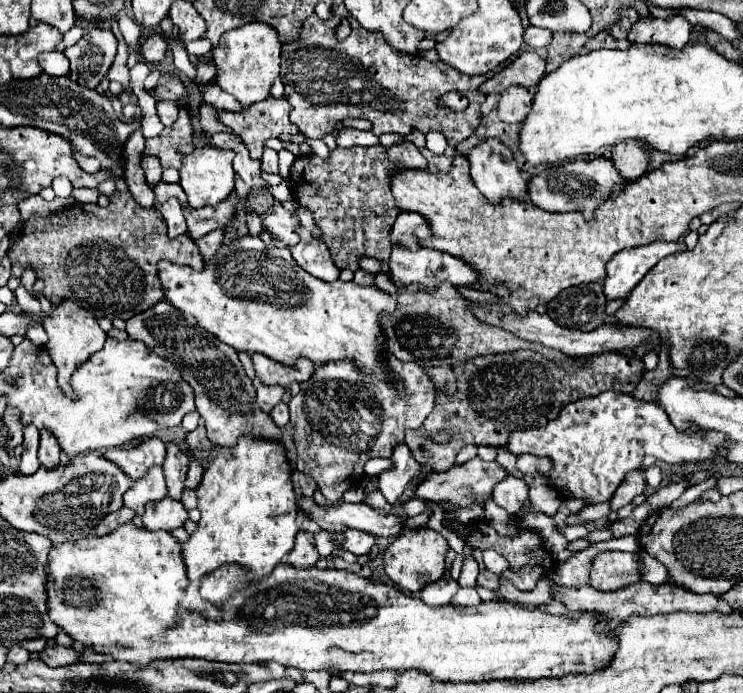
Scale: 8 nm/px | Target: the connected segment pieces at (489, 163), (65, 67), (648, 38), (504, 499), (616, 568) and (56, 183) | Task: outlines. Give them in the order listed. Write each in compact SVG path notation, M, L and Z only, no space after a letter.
M487 138L473 146L467 152L467 158L471 162L471 178L479 192L489 200L489 202L501 202L503 198L513 198L513 200L523 200L527 196L527 182L521 178L519 166L513 158L513 152L495 138Z
M43 52L37 56L39 66L47 76L67 76L69 72L69 60L63 56L63 52Z
M671 16L667 20L657 18L639 18L631 30L627 40L639 44L665 44L671 48L683 48L689 42L691 24L683 16Z
M507 476L505 480L501 480L495 490L493 490L493 500L497 506L505 508L509 514L517 514L521 510L521 506L527 500L527 484L523 478L515 478L515 476Z
M599 552L593 558L589 586L601 592L615 592L639 580L639 556L631 552Z
M65 176L57 177L52 182L52 188L56 196L61 198L67 198L71 195L73 187Z

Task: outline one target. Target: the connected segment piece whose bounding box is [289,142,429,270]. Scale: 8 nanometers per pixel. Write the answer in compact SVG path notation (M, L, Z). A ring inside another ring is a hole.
M401 142L395 146L353 146L353 148L335 148L329 160L321 160L315 154L301 154L295 158L289 184L297 202L311 210L315 224L321 230L321 240L329 246L331 256L339 268L357 270L359 256L371 256L379 262L387 262L391 254L389 230L399 216L389 190L389 176L395 168L421 168L429 164L419 154L411 142ZM333 224L337 226L333 234ZM353 224L353 226L351 226Z

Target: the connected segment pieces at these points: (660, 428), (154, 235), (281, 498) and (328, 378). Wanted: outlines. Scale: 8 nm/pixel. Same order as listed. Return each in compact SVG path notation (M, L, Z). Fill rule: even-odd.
M611 390L567 404L559 416L543 428L511 432L505 450L515 456L533 454L549 458L553 462L549 472L553 486L559 488L565 498L579 498L589 506L611 500L629 472L643 470L645 456L655 456L677 466L681 462L709 460L723 444L725 440L719 432L705 432L705 436L701 436L701 432L683 434L667 420L659 404Z
M115 192L115 194L109 198L109 206L107 206L107 208L101 208L99 204L71 204L71 206L67 206L65 210L61 210L61 212L53 212L53 214L47 214L47 216L31 216L31 218L27 220L27 224L25 224L23 238L9 250L9 258L11 258L11 264L13 264L13 276L15 276L15 278L21 278L27 268L33 268L33 270L35 270L35 276L45 282L41 294L43 294L49 302L53 302L55 306L61 304L63 300L73 300L73 302L77 302L81 308L85 308L87 312L91 312L93 316L97 316L97 318L109 318L109 320L115 320L115 318L129 320L129 318L133 318L135 314L145 312L147 308L151 308L151 306L155 306L157 302L161 302L163 290L161 290L161 284L159 284L159 278L157 278L157 262L159 262L159 260L171 260L171 262L175 262L175 264L185 264L185 266L191 266L191 268L195 268L195 270L203 270L203 256L199 254L199 248L195 246L193 238L191 238L189 234L183 234L183 236L177 236L177 238L169 238L169 236L167 236L167 226L159 220L159 214L157 214L155 206L151 206L151 208L141 208L141 206L133 200L133 196L131 196L129 192Z
M239 438L235 448L215 456L203 472L203 480L197 488L197 508L201 520L181 550L189 586L179 604L177 620L185 612L197 612L207 620L223 620L221 610L199 596L201 578L225 564L241 564L253 570L257 580L251 580L251 584L257 584L259 578L269 576L273 568L283 562L285 554L291 552L295 544L299 532L295 522L297 496L293 492L285 448L267 440Z
M387 350L383 352L383 360L387 362L387 370L391 370L387 380L377 380L357 370L353 360L321 364L309 380L311 390L303 390L289 402L291 420L285 430L289 434L295 432L299 452L297 470L313 476L329 502L341 500L343 482L357 476L357 470L367 460L389 458L395 444L403 442L403 432L421 428L423 420L433 410L435 386L423 368L415 362L397 360ZM397 380L407 388L405 396L395 388Z

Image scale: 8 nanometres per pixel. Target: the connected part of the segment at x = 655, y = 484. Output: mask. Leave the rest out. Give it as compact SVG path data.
M652 466L644 472L647 485L652 489L657 489L662 481L662 472L658 466Z

